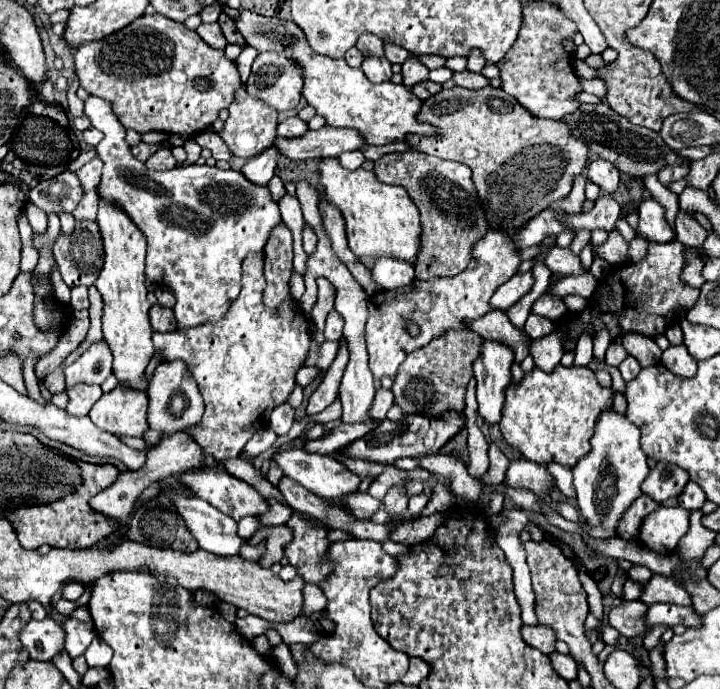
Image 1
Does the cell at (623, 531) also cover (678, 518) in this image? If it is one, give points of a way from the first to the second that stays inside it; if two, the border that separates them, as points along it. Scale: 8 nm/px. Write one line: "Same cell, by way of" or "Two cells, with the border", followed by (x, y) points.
Two cells, with the border (637, 540), (639, 528), (641, 527), (644, 517), (646, 517), (646, 515), (649, 515), (652, 511), (655, 511), (659, 507), (659, 504)

